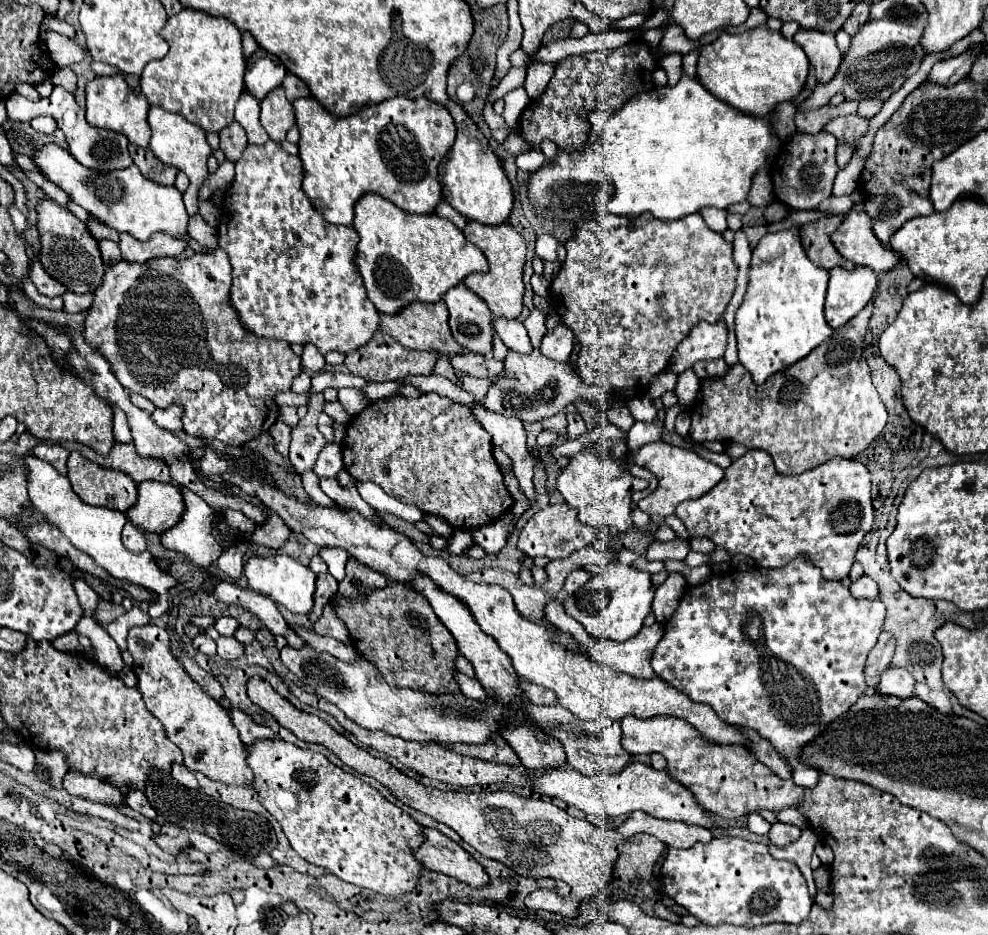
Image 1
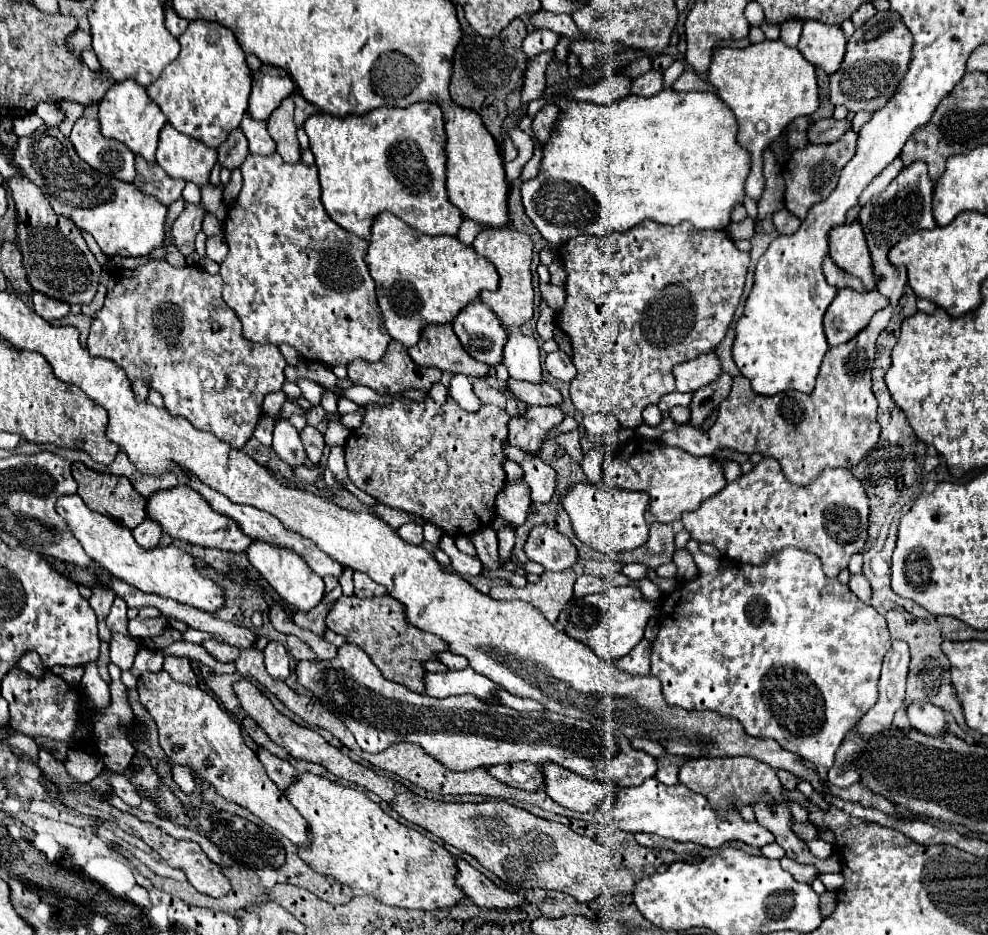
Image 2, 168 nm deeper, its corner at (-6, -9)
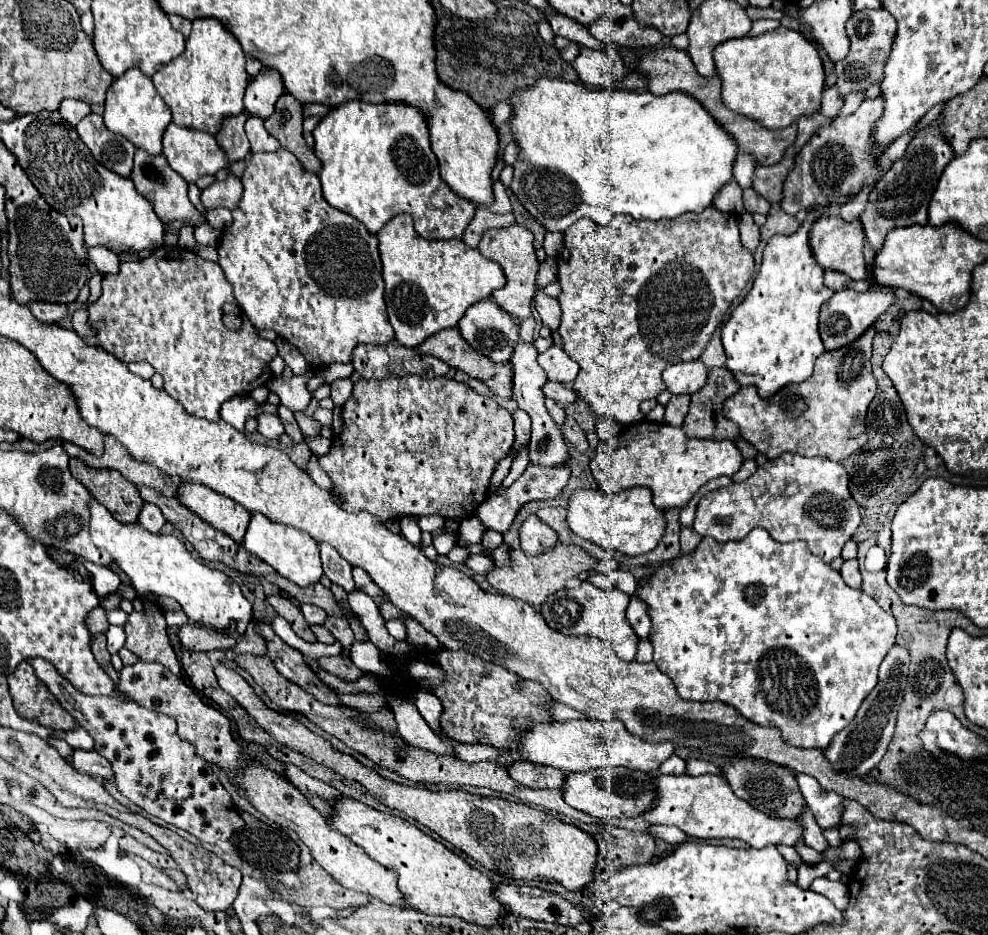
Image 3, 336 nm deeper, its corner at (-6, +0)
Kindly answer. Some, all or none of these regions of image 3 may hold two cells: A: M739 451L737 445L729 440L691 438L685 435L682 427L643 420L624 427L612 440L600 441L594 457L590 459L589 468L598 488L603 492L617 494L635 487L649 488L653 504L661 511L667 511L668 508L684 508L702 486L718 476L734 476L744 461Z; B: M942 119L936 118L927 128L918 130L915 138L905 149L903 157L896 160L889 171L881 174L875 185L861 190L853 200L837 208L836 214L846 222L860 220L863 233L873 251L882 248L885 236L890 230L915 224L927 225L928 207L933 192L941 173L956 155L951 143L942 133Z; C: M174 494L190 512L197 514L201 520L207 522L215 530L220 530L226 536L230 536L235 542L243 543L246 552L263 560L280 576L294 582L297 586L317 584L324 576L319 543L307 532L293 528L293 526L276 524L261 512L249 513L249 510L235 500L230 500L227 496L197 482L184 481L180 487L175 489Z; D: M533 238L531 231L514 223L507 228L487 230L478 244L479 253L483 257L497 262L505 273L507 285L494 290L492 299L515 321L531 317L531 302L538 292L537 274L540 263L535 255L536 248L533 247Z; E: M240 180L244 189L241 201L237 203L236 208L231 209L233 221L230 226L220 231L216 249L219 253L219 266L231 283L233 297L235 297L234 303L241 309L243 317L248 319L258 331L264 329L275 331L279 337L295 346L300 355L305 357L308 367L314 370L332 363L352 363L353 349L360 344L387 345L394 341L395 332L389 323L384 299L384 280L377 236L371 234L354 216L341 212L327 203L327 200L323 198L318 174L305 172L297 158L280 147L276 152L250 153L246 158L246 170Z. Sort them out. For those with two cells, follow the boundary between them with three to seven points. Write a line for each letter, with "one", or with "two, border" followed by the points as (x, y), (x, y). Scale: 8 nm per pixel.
A: one
B: two, border (870, 188), (865, 209), (861, 213), (860, 219)
C: two, border (252, 513), (241, 540), (242, 542)
D: one
E: one

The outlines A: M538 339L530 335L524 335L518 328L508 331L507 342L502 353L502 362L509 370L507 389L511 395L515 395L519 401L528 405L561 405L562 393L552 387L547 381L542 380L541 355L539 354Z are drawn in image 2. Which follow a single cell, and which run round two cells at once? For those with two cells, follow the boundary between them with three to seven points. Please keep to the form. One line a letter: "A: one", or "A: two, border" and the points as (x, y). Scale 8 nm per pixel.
A: two, border (510, 376), (514, 379), (529, 380), (533, 383), (538, 383), (542, 380)

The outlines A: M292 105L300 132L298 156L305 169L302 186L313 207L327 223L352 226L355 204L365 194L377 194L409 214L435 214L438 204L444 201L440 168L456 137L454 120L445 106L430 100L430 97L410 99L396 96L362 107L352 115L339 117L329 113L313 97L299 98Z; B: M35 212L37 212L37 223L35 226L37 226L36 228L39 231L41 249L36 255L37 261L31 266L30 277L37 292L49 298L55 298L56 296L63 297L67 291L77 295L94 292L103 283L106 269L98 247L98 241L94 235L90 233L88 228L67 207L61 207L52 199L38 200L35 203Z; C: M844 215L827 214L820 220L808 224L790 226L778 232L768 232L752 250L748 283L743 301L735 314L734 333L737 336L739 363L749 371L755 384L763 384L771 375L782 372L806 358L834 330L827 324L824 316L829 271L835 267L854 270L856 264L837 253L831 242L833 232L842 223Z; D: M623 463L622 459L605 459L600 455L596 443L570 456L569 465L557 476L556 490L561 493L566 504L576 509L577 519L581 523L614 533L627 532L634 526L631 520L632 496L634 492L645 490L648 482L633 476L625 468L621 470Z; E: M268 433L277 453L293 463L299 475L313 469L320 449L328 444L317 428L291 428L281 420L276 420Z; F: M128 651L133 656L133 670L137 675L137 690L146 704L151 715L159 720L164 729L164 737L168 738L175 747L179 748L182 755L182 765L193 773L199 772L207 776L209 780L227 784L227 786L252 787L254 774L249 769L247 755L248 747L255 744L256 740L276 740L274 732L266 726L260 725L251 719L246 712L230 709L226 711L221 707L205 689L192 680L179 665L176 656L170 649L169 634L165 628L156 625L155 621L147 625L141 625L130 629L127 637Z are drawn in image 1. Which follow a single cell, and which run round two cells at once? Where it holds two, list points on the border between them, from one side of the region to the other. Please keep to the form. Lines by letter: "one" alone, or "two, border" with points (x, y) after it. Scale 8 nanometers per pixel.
A: one
B: two, border (37, 259), (40, 266), (68, 290)
C: two, border (799, 226), (800, 241), (806, 255), (817, 265), (828, 271)
D: one
E: two, border (290, 427), (287, 448), (289, 459)
F: two, border (228, 711), (228, 716), (236, 728), (239, 737), (247, 745)

